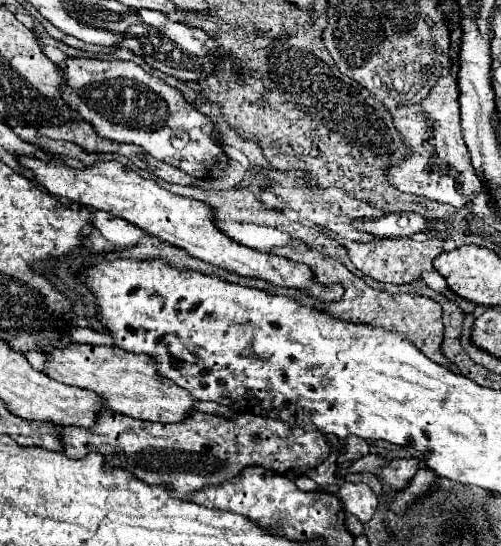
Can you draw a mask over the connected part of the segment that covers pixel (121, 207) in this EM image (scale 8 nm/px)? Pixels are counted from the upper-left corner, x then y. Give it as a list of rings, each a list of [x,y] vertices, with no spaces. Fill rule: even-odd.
[[[19,158],[21,166],[33,170],[35,178],[55,196],[69,198],[73,202],[81,202],[87,208],[105,210],[117,218],[123,218],[147,234],[173,244],[177,248],[187,250],[191,256],[215,264],[219,268],[225,268],[229,272],[235,272],[239,276],[247,278],[261,278],[273,286],[285,286],[285,288],[297,288],[305,292],[311,298],[317,298],[321,302],[337,302],[343,298],[345,288],[341,284],[325,286],[315,280],[313,270],[307,264],[299,264],[275,254],[259,252],[253,248],[247,248],[239,244],[237,240],[229,238],[225,232],[221,232],[215,224],[215,210],[193,198],[185,198],[179,194],[173,194],[165,188],[161,188],[155,180],[139,176],[135,170],[121,166],[119,162],[101,162],[97,166],[89,166],[83,170],[75,170],[61,162],[47,162],[41,158]]]

